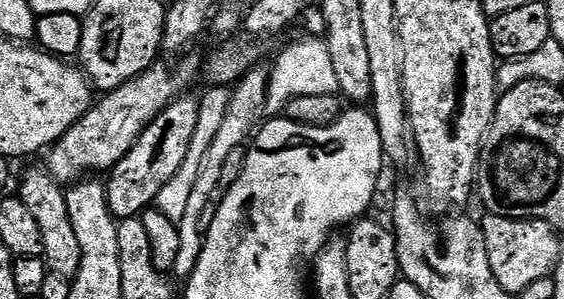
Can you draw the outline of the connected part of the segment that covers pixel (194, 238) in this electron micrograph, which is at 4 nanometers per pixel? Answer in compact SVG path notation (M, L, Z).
M258 66L249 71L245 77L241 78L234 87L234 94L224 109L224 116L221 122L221 129L217 132L208 151L201 156L198 164L197 179L194 180L192 191L189 197L189 205L185 208L185 216L181 216L179 223L179 235L181 236L181 249L177 251L177 264L173 271L174 277L186 280L191 277L191 273L197 268L197 260L203 251L203 240L205 237L201 227L204 225L203 216L211 202L215 192L220 189L222 169L225 166L226 157L231 152L240 149L248 135L248 138L258 127L261 114L266 111L268 84L270 82L270 71L263 66Z

